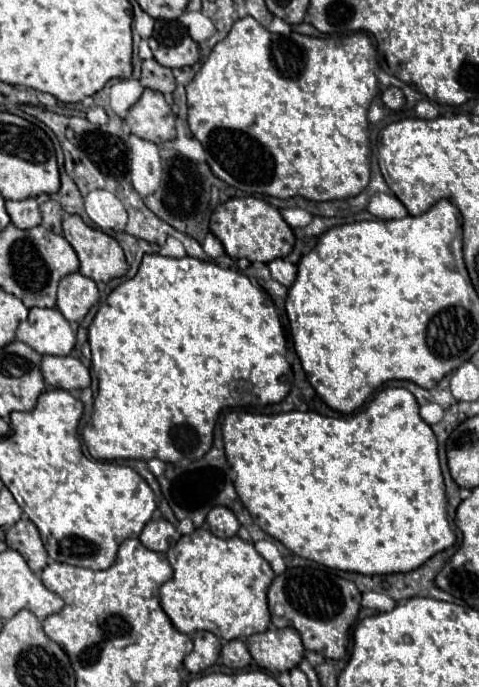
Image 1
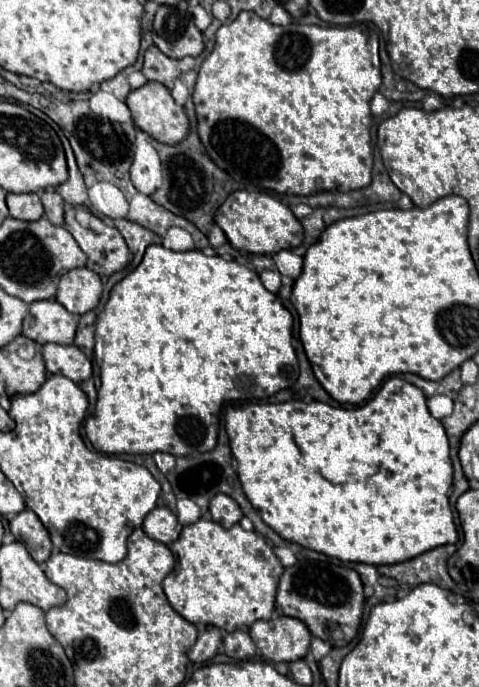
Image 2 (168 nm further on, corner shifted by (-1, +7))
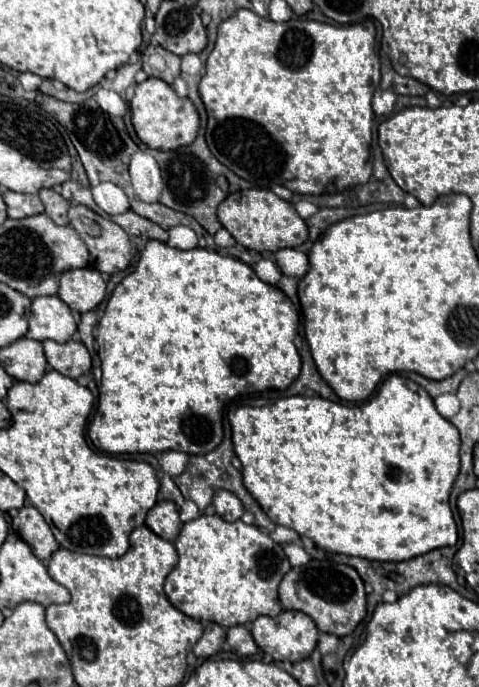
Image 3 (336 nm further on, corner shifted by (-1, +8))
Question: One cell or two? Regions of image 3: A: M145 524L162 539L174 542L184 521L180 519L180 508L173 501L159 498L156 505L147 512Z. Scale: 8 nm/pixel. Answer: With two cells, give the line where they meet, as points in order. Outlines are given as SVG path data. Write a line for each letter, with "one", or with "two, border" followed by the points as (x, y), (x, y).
A: one

